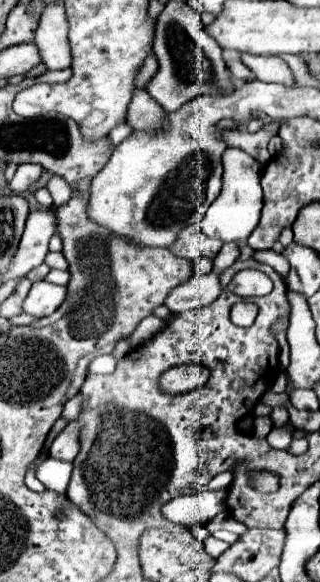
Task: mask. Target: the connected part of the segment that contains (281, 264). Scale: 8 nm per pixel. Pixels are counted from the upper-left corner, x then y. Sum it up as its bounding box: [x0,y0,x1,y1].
[253,251,289,277]

